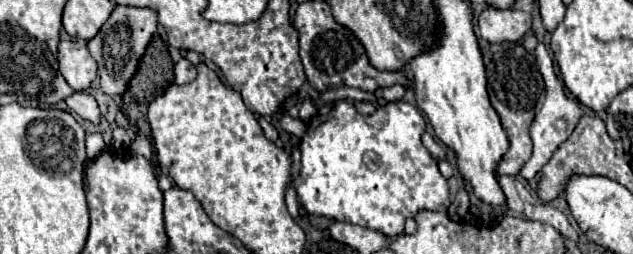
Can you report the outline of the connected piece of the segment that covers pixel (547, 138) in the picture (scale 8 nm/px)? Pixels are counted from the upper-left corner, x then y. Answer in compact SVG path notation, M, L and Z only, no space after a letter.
M538 44L536 50L534 50L534 56L538 60L538 68L540 68L540 74L544 76L544 82L546 82L546 100L544 100L544 106L542 110L536 114L534 122L532 122L532 128L530 128L530 136L532 136L532 142L534 142L534 152L532 152L532 158L524 164L524 170L520 172L522 178L530 180L536 176L536 172L542 170L542 166L550 160L550 156L554 154L554 150L572 134L574 126L578 124L580 116L582 116L582 110L580 110L580 104L574 100L574 98L568 98L564 94L564 86L562 82L556 78L556 72L554 72L554 66L552 66L552 58L546 50L544 44Z

